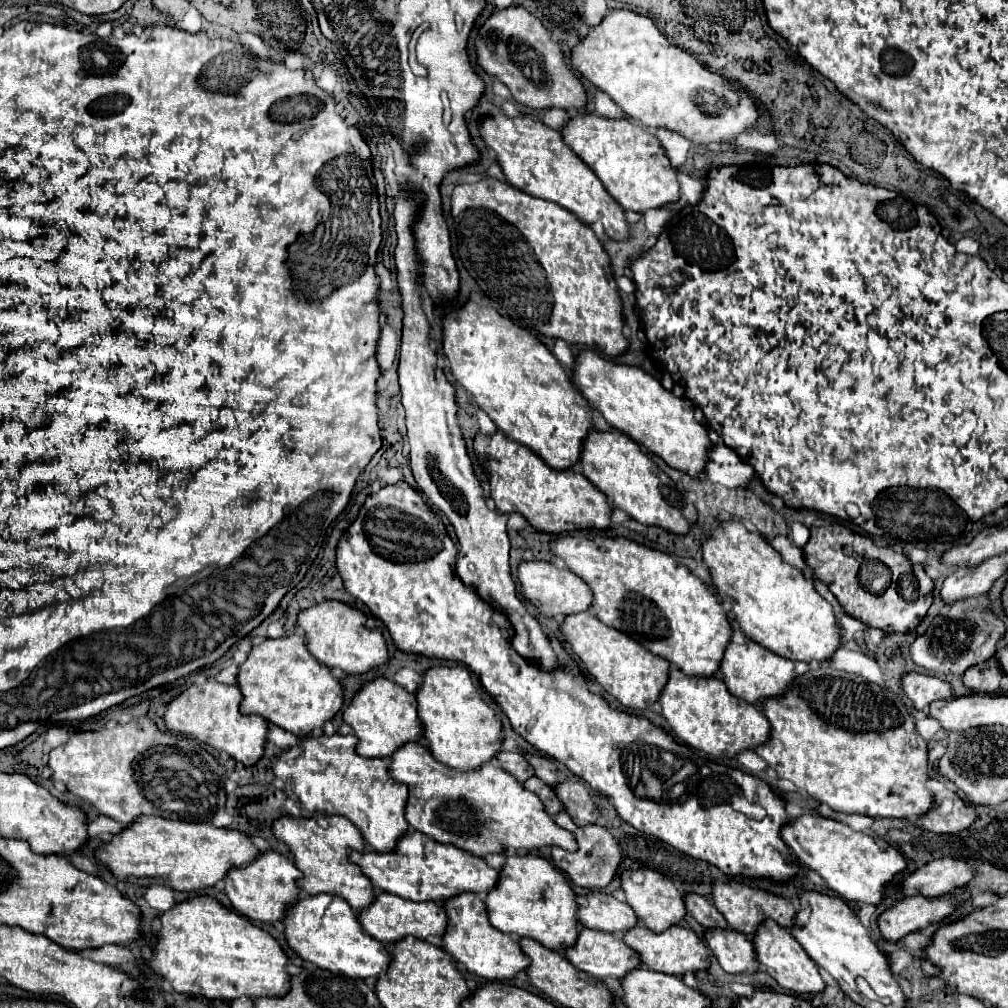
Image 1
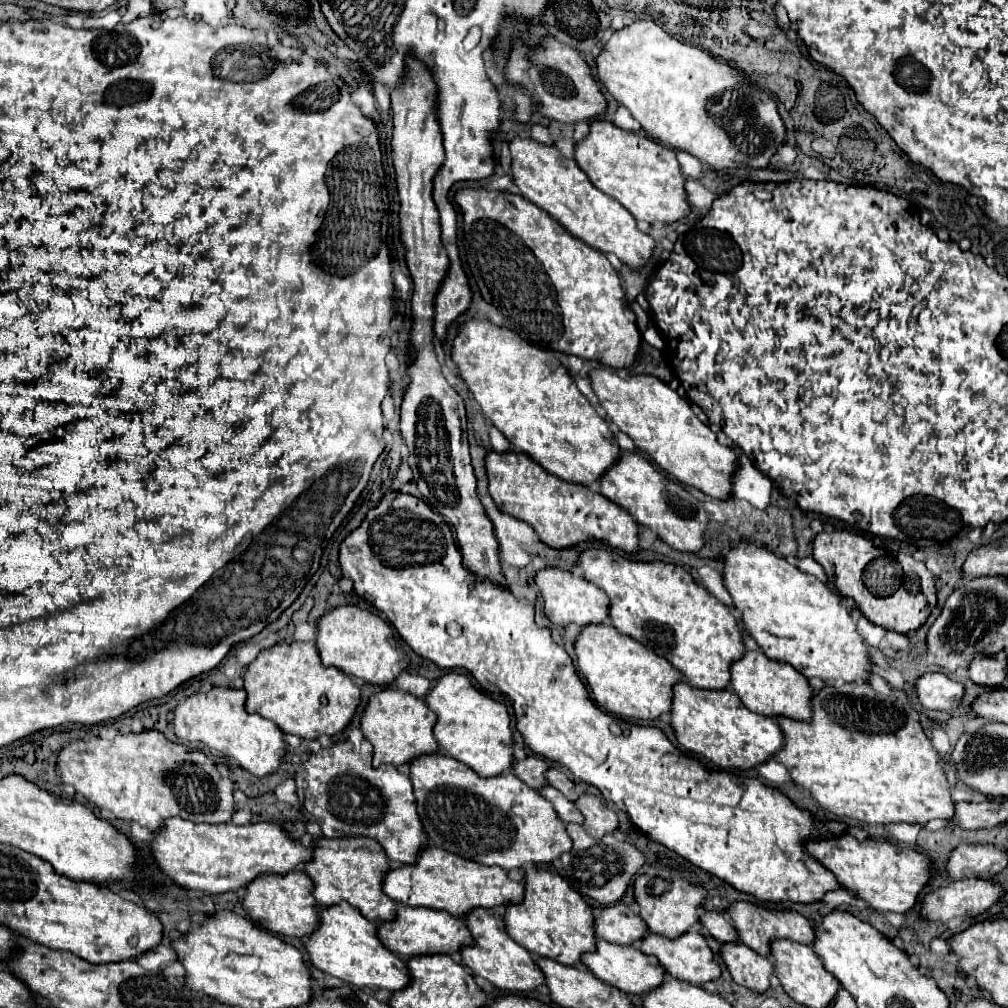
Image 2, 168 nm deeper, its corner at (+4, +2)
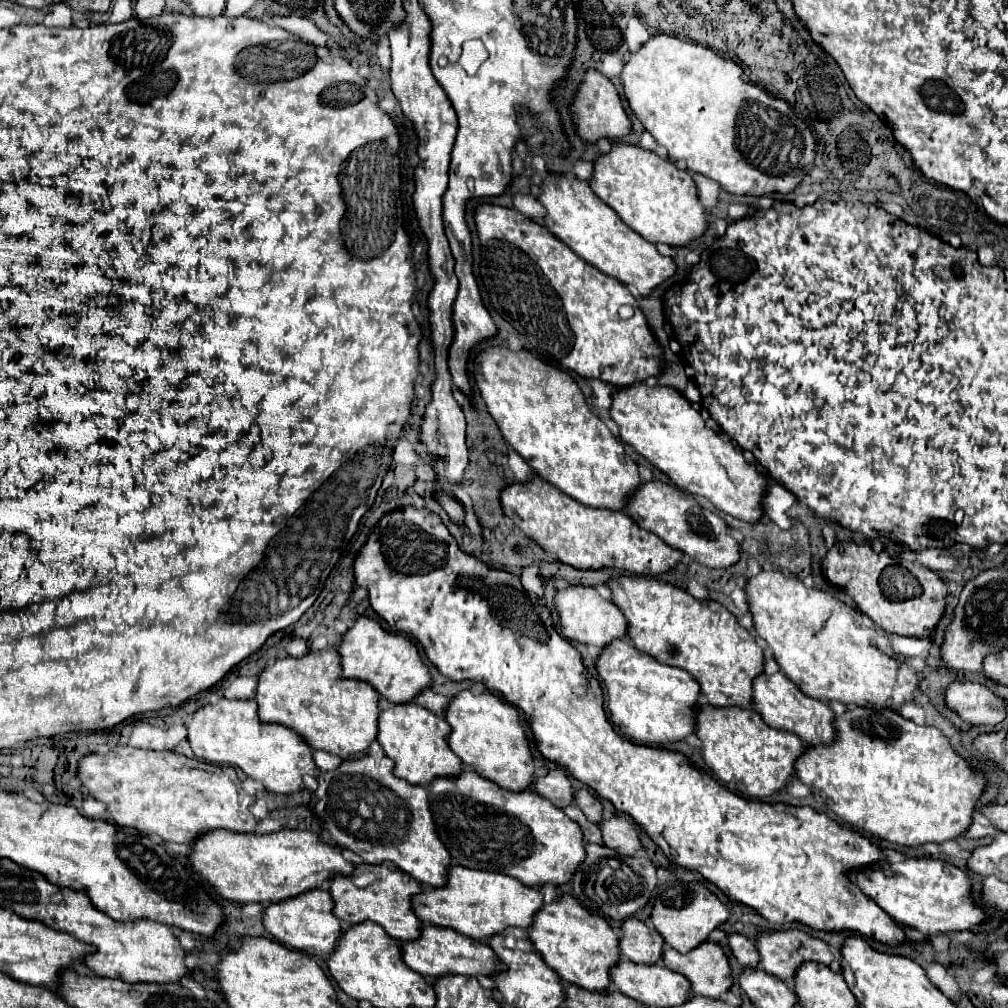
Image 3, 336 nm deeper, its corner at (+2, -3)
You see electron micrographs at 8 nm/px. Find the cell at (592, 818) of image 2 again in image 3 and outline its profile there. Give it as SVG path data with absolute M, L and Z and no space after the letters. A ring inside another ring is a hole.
M623 817L603 819L599 827L603 833L603 843L609 849L615 849L617 853L623 853L623 855L635 855L639 849L643 849L633 825L627 823Z

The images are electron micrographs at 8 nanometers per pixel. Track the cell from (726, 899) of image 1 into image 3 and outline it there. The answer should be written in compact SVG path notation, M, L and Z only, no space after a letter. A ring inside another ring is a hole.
M801 929L761 931L755 937L755 947L761 955L759 967L779 979L791 979L797 965L805 959L825 965L833 961L827 945Z

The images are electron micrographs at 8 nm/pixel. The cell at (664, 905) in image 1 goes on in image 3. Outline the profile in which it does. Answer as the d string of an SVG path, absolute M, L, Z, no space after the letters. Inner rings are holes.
M679 877L673 879L673 885L661 889L655 897L655 905L651 911L651 921L655 929L661 933L667 945L677 949L679 953L687 953L695 949L699 943L707 939L707 935L719 927L719 923L727 921L729 913L725 905L699 881L683 881Z

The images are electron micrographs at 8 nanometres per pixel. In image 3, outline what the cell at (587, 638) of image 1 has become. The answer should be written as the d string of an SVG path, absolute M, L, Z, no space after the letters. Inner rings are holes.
M615 639L603 647L595 669L607 689L611 721L633 741L665 745L693 733L693 705L699 701L699 683L687 671L659 663L625 639Z

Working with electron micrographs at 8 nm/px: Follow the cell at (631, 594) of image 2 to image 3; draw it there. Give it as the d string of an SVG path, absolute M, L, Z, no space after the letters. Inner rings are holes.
M621 575L607 581L613 603L625 615L631 643L659 659L689 671L701 687L701 695L713 707L749 707L753 701L751 683L763 671L763 649L737 619L717 601L695 599L687 591L655 577Z

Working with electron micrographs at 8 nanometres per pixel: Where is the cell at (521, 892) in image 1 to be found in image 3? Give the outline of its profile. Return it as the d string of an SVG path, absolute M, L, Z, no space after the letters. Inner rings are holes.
M565 893L551 905L543 905L535 913L527 933L543 961L567 983L589 991L605 991L609 987L609 969L621 957L617 947L619 939L603 917L589 913L575 897Z

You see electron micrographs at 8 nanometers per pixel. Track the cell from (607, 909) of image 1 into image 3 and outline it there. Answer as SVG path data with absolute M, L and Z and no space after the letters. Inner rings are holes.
M629 917L621 925L621 939L619 939L619 951L623 959L629 959L633 963L657 963L663 953L663 937L647 927L643 921Z

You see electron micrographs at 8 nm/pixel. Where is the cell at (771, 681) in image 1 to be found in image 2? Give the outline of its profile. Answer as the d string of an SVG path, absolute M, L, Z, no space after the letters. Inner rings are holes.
M761 650L747 652L739 662L731 666L731 688L735 694L739 694L741 702L751 712L757 712L761 716L771 716L771 718L785 716L801 722L809 722L813 716L811 710L813 688L809 686L805 676L793 670L791 664L769 660Z

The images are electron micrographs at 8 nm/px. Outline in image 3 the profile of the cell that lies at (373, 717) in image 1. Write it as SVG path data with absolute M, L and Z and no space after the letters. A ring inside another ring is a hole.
M403 703L393 705L379 713L379 727L377 727L377 741L383 747L385 755L395 761L393 775L417 785L431 783L433 777L449 777L461 771L459 757L451 753L447 745L447 733L451 727L447 721L429 709L415 705L415 703Z

